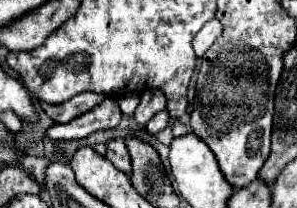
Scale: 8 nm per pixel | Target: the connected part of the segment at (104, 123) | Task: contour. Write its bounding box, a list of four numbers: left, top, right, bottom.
[48,100,120,140]

